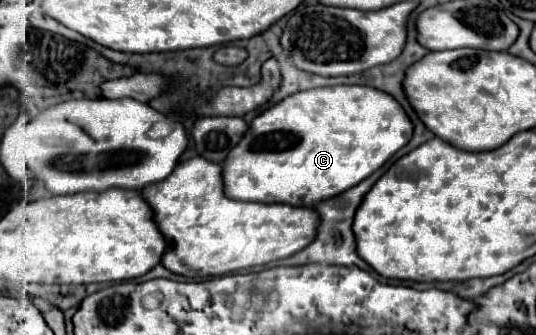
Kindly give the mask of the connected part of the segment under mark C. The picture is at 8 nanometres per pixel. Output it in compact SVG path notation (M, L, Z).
M337 85L301 91L275 103L271 109L253 119L249 131L239 145L229 151L223 163L225 195L241 201L315 205L323 199L339 195L377 171L393 157L413 135L413 123L403 107L379 89L365 85Z

